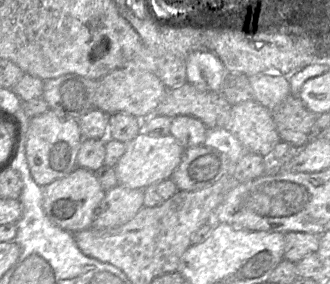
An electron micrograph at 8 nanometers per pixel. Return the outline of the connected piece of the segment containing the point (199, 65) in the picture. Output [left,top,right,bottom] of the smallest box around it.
[185,52,226,91]

